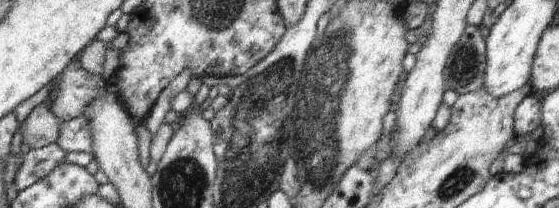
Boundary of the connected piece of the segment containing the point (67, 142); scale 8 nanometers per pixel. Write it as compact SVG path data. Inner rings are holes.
M77 117L62 121L58 136L58 145L66 152L89 152L94 155L93 133L90 120Z

